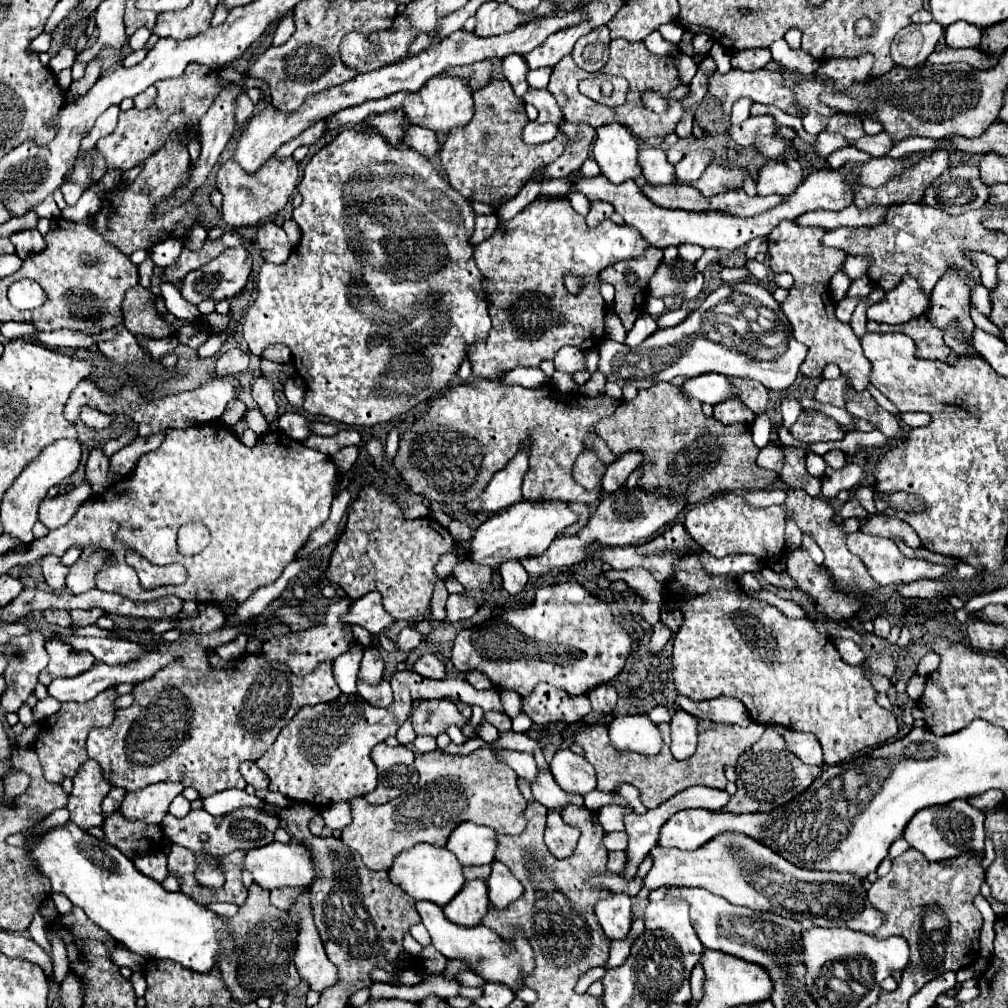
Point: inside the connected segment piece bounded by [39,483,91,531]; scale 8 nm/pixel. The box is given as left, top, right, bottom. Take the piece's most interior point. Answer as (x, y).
(54, 511)

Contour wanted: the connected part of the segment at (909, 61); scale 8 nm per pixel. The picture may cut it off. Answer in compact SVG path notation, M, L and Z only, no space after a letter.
M935 21L901 29L891 43L891 57L895 65L915 67L917 63L925 61L927 55L933 53L943 33L944 28Z

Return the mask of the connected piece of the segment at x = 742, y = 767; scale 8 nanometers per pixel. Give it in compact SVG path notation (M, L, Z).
M765 729L763 737L757 743L753 743L747 749L747 753L739 755L735 765L737 791L731 795L729 803L721 811L729 811L735 815L773 811L789 803L795 795L803 793L821 771L823 771L821 765L813 765L813 767L805 765L801 759L797 759L793 753L787 751L785 739L781 735L777 735L773 729Z

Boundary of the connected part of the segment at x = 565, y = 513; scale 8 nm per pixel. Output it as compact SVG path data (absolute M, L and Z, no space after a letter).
M519 501L495 515L491 515L469 541L467 559L477 565L487 565L497 569L501 563L509 559L523 559L523 557L537 557L541 555L549 543L559 535L565 527L573 525L577 515L567 507L563 501L545 501L545 503L527 503Z

